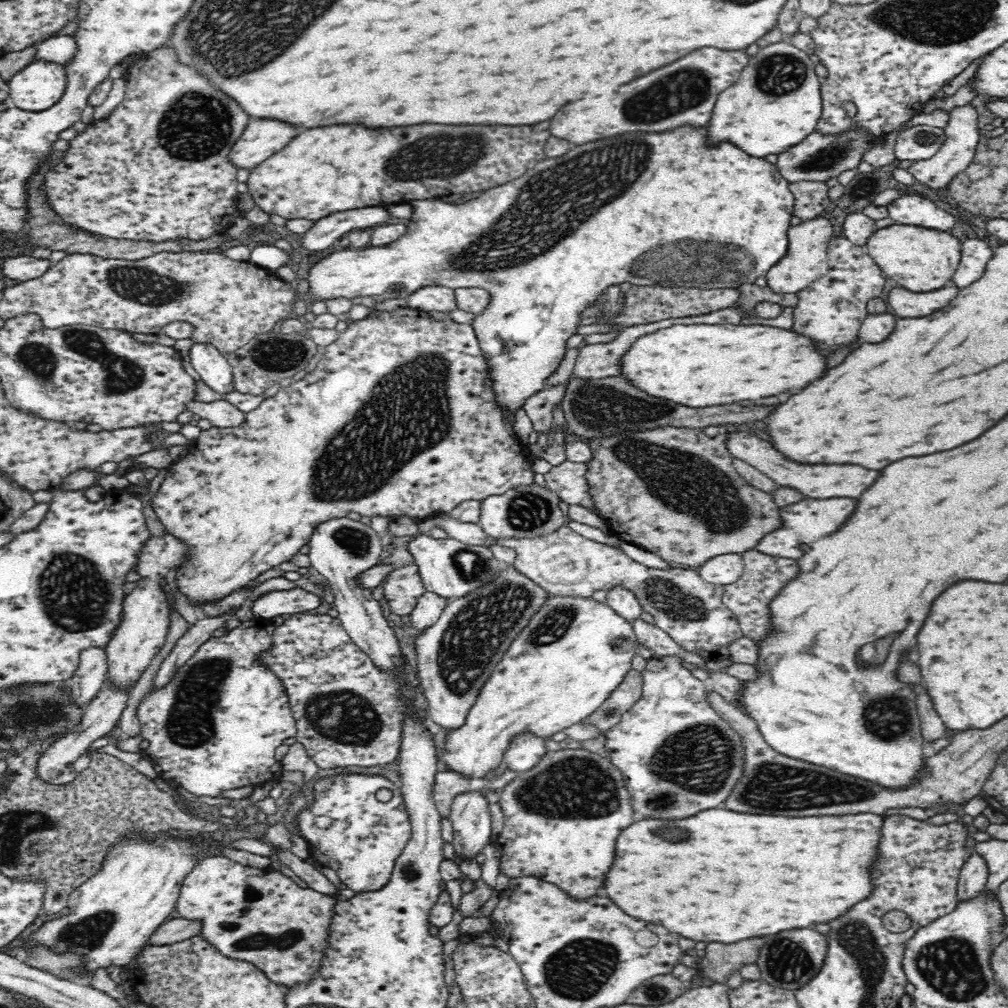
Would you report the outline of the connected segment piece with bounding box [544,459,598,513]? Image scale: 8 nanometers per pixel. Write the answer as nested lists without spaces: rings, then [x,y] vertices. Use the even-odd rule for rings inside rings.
[[[566,459],[558,466],[552,466],[551,470],[544,474],[547,487],[556,492],[570,507],[581,504],[598,513],[590,499],[590,491],[586,488],[586,467],[584,463],[569,461]]]

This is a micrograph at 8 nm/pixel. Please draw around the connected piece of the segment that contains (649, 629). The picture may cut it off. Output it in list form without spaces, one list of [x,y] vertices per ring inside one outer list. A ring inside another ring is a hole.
[[[636,618],[631,625],[639,645],[650,651],[653,657],[672,656],[673,658],[682,659],[683,662],[690,662],[698,668],[702,668],[702,664],[706,662],[698,654],[684,651],[680,645],[675,644],[671,637],[668,637],[662,629],[653,623]]]

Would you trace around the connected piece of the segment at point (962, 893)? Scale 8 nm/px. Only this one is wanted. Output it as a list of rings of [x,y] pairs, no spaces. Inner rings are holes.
[[[974,852],[961,868],[958,884],[957,897],[958,904],[962,901],[974,900],[984,892],[988,878],[988,867],[986,861]]]

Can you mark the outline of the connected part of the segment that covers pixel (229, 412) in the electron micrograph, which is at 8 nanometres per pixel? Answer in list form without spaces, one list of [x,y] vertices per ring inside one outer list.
[[[221,399],[216,402],[192,401],[187,404],[187,409],[204,420],[209,420],[212,427],[232,428],[247,422],[248,412],[242,412],[229,400]]]

